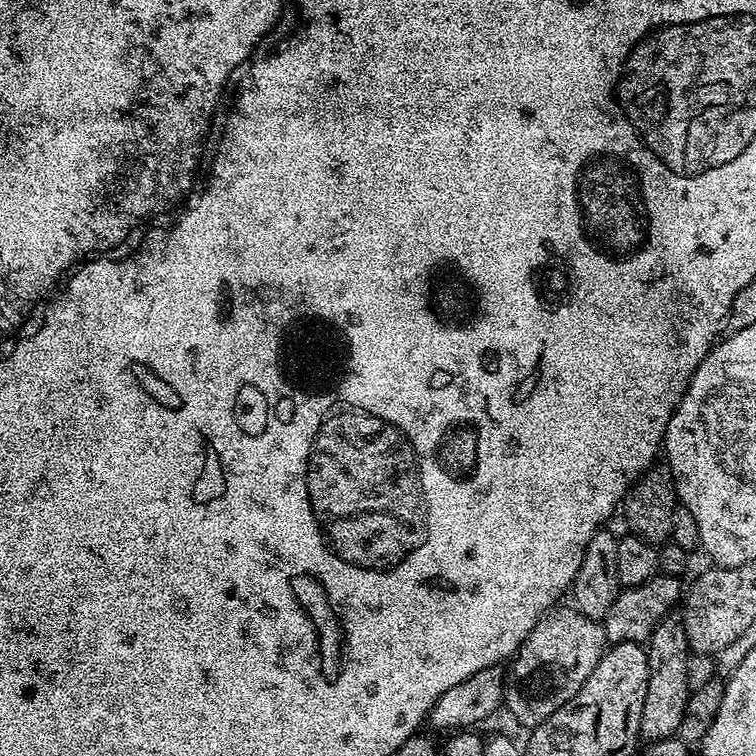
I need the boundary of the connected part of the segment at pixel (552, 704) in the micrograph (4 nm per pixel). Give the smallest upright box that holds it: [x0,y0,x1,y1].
[503,606,605,729]

